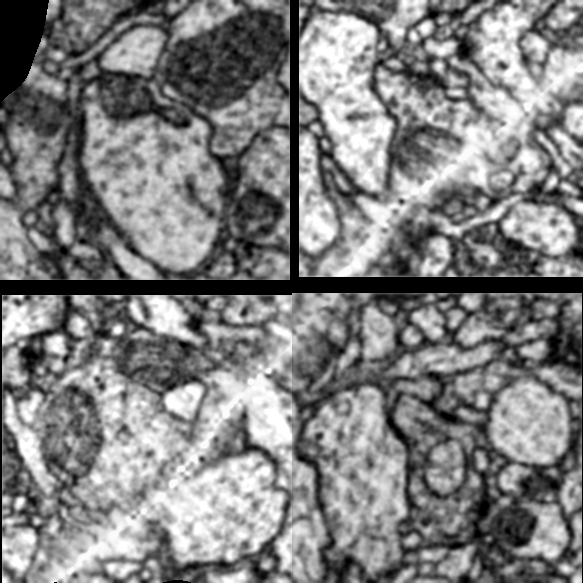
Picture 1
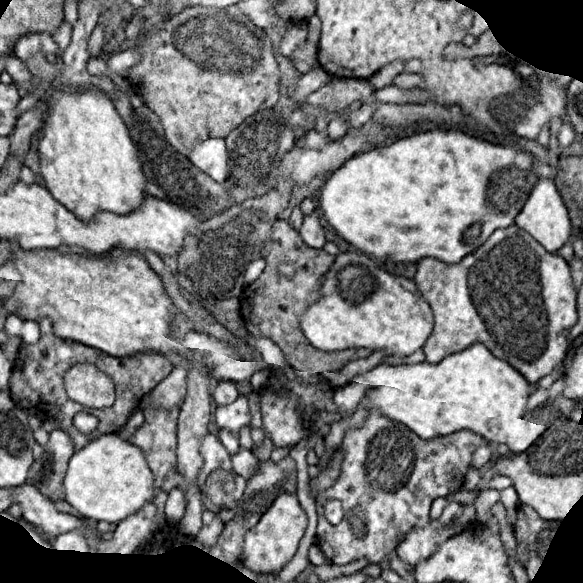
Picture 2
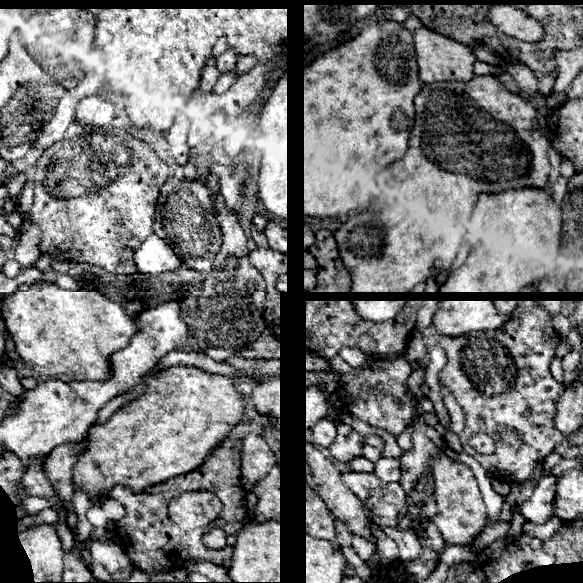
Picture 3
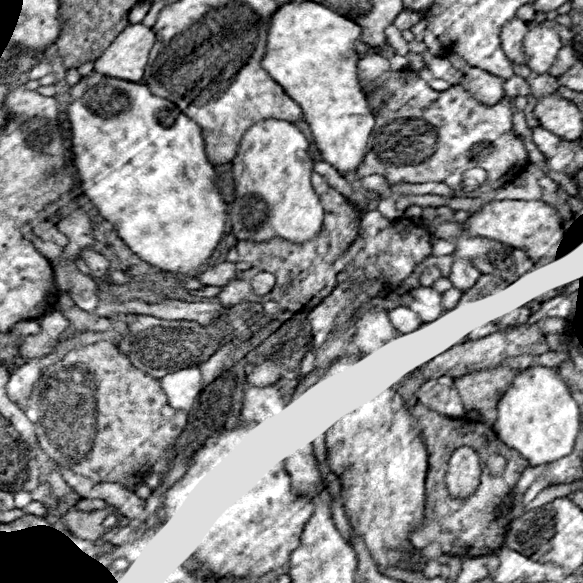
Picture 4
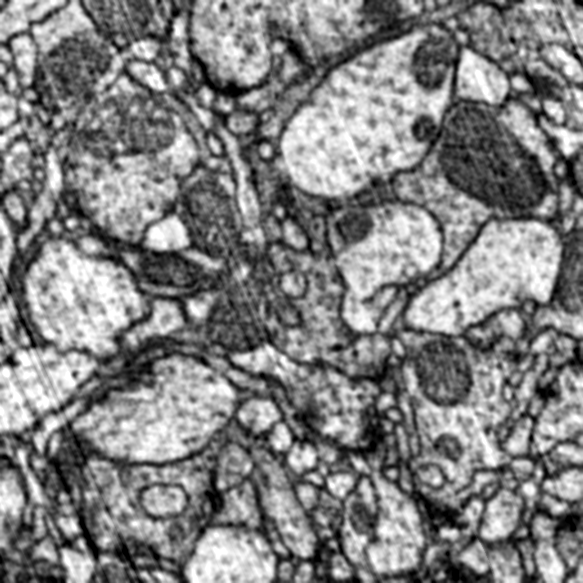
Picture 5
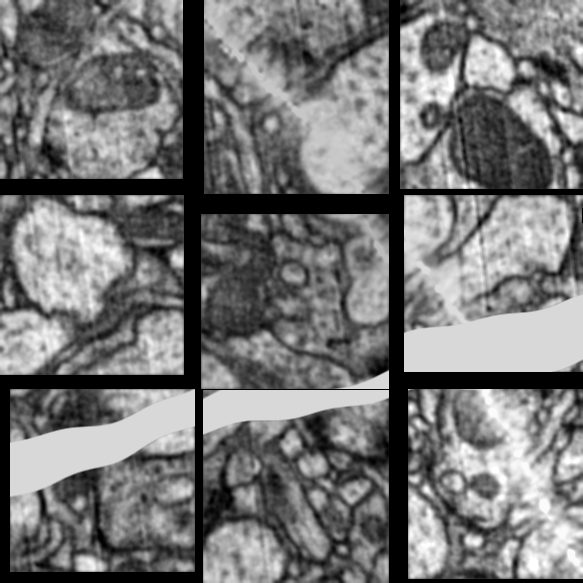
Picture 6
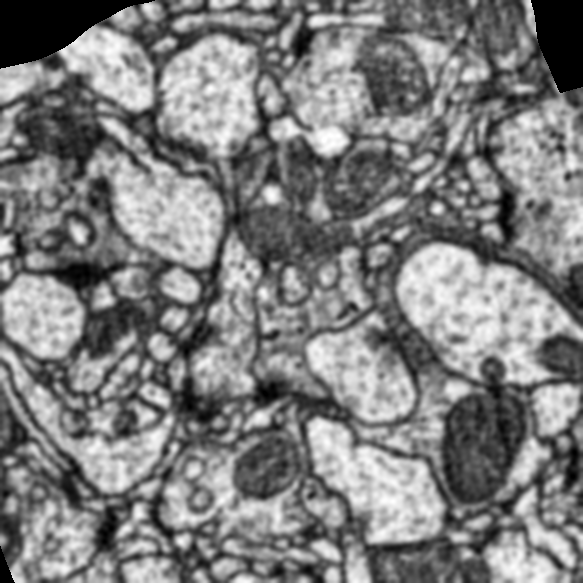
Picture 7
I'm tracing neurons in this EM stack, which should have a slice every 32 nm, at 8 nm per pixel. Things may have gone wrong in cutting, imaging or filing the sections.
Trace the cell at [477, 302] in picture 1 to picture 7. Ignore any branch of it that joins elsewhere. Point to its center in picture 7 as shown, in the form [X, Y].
[161, 398]

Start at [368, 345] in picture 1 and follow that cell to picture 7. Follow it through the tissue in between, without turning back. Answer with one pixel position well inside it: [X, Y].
[183, 287]

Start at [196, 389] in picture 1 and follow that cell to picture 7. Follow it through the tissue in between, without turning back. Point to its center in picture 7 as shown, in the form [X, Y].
[329, 141]

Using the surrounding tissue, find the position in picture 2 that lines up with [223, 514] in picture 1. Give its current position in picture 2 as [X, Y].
[86, 150]

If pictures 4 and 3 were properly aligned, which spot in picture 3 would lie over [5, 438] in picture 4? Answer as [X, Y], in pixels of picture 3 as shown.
[39, 115]

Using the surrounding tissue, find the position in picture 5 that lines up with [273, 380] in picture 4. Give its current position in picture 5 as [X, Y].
[194, 321]

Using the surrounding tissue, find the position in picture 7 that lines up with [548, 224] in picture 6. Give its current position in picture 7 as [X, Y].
[414, 516]

